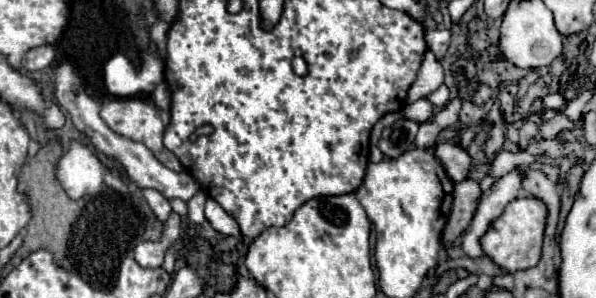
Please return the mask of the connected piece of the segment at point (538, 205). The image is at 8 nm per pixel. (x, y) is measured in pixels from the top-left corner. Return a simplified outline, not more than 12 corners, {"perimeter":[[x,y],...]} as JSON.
{"perimeter":[[512,200],[480,238],[506,272],[538,264],[546,206]]}

